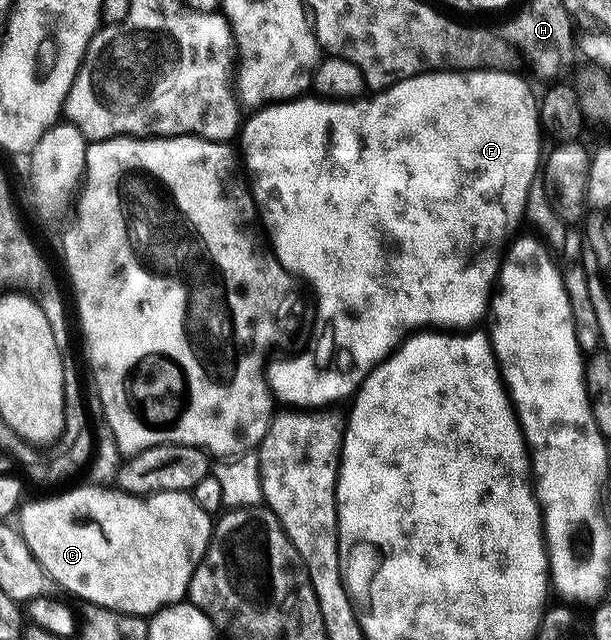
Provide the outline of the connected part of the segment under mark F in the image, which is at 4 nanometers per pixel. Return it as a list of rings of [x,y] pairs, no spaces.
[[[477,70],[477,71],[474,71],[474,72],[453,72],[453,71],[451,71],[451,72],[420,72],[420,73],[419,73],[419,74],[417,74],[417,76],[411,76],[411,77],[410,77],[410,78],[406,78],[406,79],[405,79],[405,80],[400,80],[400,81],[399,81],[399,82],[397,82],[397,84],[395,84],[395,85],[394,85],[394,86],[390,86],[390,87],[389,87],[389,88],[382,88],[382,89],[379,89],[379,90],[376,90],[376,91],[373,91],[373,92],[372,92],[372,93],[371,93],[371,95],[369,95],[369,96],[372,96],[372,97],[370,97],[370,98],[369,98],[369,100],[364,100],[364,99],[365,99],[365,98],[357,98],[357,99],[354,99],[354,100],[326,100],[326,99],[323,99],[323,98],[311,98],[311,99],[312,99],[312,100],[308,100],[308,99],[309,99],[309,98],[297,98],[297,99],[295,99],[295,100],[285,100],[285,101],[283,101],[283,102],[277,102],[277,103],[274,103],[274,104],[266,104],[266,105],[263,105],[263,106],[261,106],[261,107],[259,107],[259,108],[257,108],[257,109],[255,109],[255,111],[253,111],[253,112],[252,112],[252,113],[251,113],[251,115],[252,115],[252,117],[250,117],[250,118],[249,118],[249,120],[248,120],[248,117],[247,117],[247,119],[245,119],[245,120],[244,120],[244,121],[243,121],[243,124],[242,124],[242,127],[241,127],[241,129],[240,129],[240,131],[239,131],[239,133],[238,133],[238,141],[239,141],[239,140],[240,140],[240,148],[239,148],[239,144],[238,144],[238,152],[239,152],[239,155],[240,155],[240,156],[241,156],[241,157],[242,157],[242,164],[243,164],[243,167],[244,167],[244,168],[245,168],[245,169],[246,169],[246,176],[247,176],[247,179],[248,179],[248,180],[249,180],[249,181],[250,181],[250,191],[251,191],[251,194],[252,194],[252,201],[253,201],[253,202],[255,202],[255,203],[256,203],[256,215],[257,215],[257,217],[258,217],[258,220],[259,220],[259,223],[260,223],[260,224],[261,224],[261,225],[262,225],[262,232],[263,232],[263,235],[264,235],[264,236],[265,236],[265,237],[266,237],[266,240],[267,240],[267,243],[268,243],[268,244],[269,244],[269,245],[270,245],[270,251],[271,251],[271,252],[272,252],[272,253],[273,253],[273,254],[275,254],[275,255],[276,255],[276,260],[277,260],[277,261],[278,261],[278,263],[279,263],[279,264],[281,264],[281,265],[282,265],[282,267],[284,267],[284,268],[285,268],[285,270],[287,270],[287,271],[288,271],[288,272],[291,272],[291,273],[292,273],[292,275],[293,275],[293,276],[295,276],[295,277],[297,277],[297,278],[299,278],[299,279],[300,279],[300,280],[301,280],[301,281],[303,281],[303,283],[304,283],[304,284],[305,284],[305,285],[307,285],[307,284],[306,284],[306,283],[308,283],[308,284],[309,284],[309,286],[310,286],[310,287],[312,287],[312,288],[313,288],[313,290],[314,290],[314,291],[316,291],[316,320],[317,320],[317,322],[318,322],[318,323],[320,323],[320,333],[318,333],[318,334],[317,334],[317,336],[316,336],[316,341],[314,341],[314,342],[313,342],[313,344],[312,344],[312,349],[310,349],[310,350],[309,350],[309,352],[308,352],[308,353],[306,353],[306,354],[305,354],[305,356],[300,356],[300,357],[298,357],[298,358],[297,358],[297,360],[296,360],[296,361],[294,361],[294,362],[293,362],[293,364],[276,364],[276,365],[274,365],[274,366],[273,366],[273,368],[272,368],[272,365],[271,365],[271,367],[269,367],[269,368],[268,368],[268,369],[267,369],[267,372],[266,372],[266,379],[267,379],[267,381],[268,381],[268,390],[269,390],[269,392],[271,392],[271,393],[272,393],[272,395],[273,395],[273,397],[275,397],[275,399],[276,399],[276,400],[277,400],[277,401],[279,401],[279,403],[280,403],[280,400],[281,400],[281,402],[282,402],[282,403],[284,403],[284,406],[287,406],[287,407],[288,407],[288,408],[289,408],[289,409],[292,409],[292,410],[324,410],[324,409],[327,409],[327,408],[328,408],[328,407],[329,407],[329,406],[332,406],[332,405],[328,405],[328,404],[336,404],[336,403],[338,403],[338,402],[339,402],[339,400],[342,400],[342,399],[344,399],[344,398],[345,398],[345,397],[346,397],[346,396],[348,396],[348,397],[351,397],[351,396],[352,396],[352,395],[353,395],[353,393],[355,393],[355,391],[356,391],[356,389],[357,389],[357,388],[359,388],[359,386],[360,386],[360,383],[361,383],[361,382],[363,382],[363,380],[364,380],[364,379],[366,379],[366,377],[368,377],[368,376],[369,376],[369,374],[370,374],[370,373],[372,373],[372,371],[373,371],[373,370],[374,370],[374,369],[376,369],[376,366],[377,366],[377,364],[379,364],[379,363],[380,363],[380,361],[381,361],[381,360],[384,360],[384,359],[385,359],[385,357],[387,357],[387,356],[388,356],[388,353],[389,353],[389,352],[391,352],[391,351],[393,351],[393,349],[395,349],[395,347],[396,347],[396,345],[397,345],[397,344],[398,344],[398,343],[399,343],[399,342],[400,342],[400,341],[401,341],[401,340],[403,340],[403,339],[404,339],[404,337],[405,337],[405,336],[407,336],[407,335],[409,335],[409,333],[411,333],[411,332],[412,332],[412,331],[413,331],[413,330],[424,330],[424,329],[427,329],[427,328],[428,328],[428,327],[429,327],[429,326],[443,326],[443,327],[444,327],[444,328],[445,328],[445,329],[448,329],[448,330],[468,330],[468,329],[471,329],[471,328],[472,328],[472,327],[473,327],[473,326],[476,326],[476,325],[479,325],[479,324],[476,324],[476,323],[478,323],[478,322],[479,322],[479,320],[480,320],[480,319],[482,319],[482,318],[483,318],[483,316],[484,316],[484,319],[485,319],[485,316],[486,316],[486,313],[487,313],[487,312],[488,312],[488,311],[489,311],[489,308],[490,308],[490,297],[491,297],[491,295],[492,295],[492,293],[493,293],[493,291],[494,291],[494,285],[495,285],[495,283],[496,283],[496,274],[497,274],[497,272],[498,272],[498,271],[499,271],[499,268],[500,268],[500,266],[501,266],[501,263],[502,263],[502,251],[503,251],[503,250],[504,250],[504,249],[505,249],[505,246],[506,246],[506,241],[507,241],[507,240],[508,240],[508,239],[509,239],[509,236],[508,236],[508,231],[510,231],[510,230],[511,230],[511,228],[512,228],[512,227],[514,227],[514,226],[515,226],[515,224],[516,224],[516,223],[518,223],[518,222],[519,222],[519,220],[520,220],[520,222],[521,222],[521,221],[523,221],[523,220],[524,220],[524,219],[525,219],[525,208],[526,208],[526,206],[527,206],[527,195],[528,195],[528,193],[529,193],[529,192],[530,192],[530,184],[531,184],[531,182],[532,182],[532,181],[533,181],[533,180],[534,180],[534,179],[535,179],[535,178],[536,178],[536,177],[538,177],[538,173],[539,173],[539,172],[540,172],[540,171],[541,171],[541,168],[542,168],[542,151],[541,151],[541,152],[540,152],[540,138],[541,138],[541,139],[542,139],[542,129],[541,129],[541,126],[540,126],[540,110],[539,110],[539,107],[538,107],[538,96],[537,96],[537,93],[536,93],[536,94],[534,94],[534,93],[532,93],[532,88],[531,88],[531,86],[530,86],[530,85],[528,85],[528,84],[527,84],[527,82],[526,82],[526,81],[524,81],[524,80],[523,80],[523,78],[522,78],[522,77],[520,77],[520,76],[519,76],[519,74],[518,74],[518,73],[516,73],[516,72],[504,72],[504,71],[505,71],[505,70]]]

